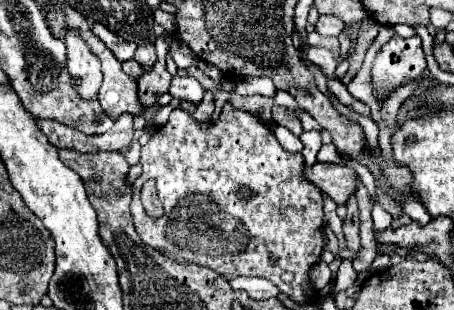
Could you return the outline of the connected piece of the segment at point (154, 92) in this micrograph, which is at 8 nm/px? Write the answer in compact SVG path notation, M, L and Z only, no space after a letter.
M166 32L164 36L160 36L156 40L156 54L158 54L156 68L152 68L152 72L142 74L138 78L138 104L140 104L142 112L150 110L156 104L158 96L168 92L168 88L170 88L172 76L166 72L166 64L164 64L164 58L168 52L168 44L166 44L168 38L170 38L170 34Z

